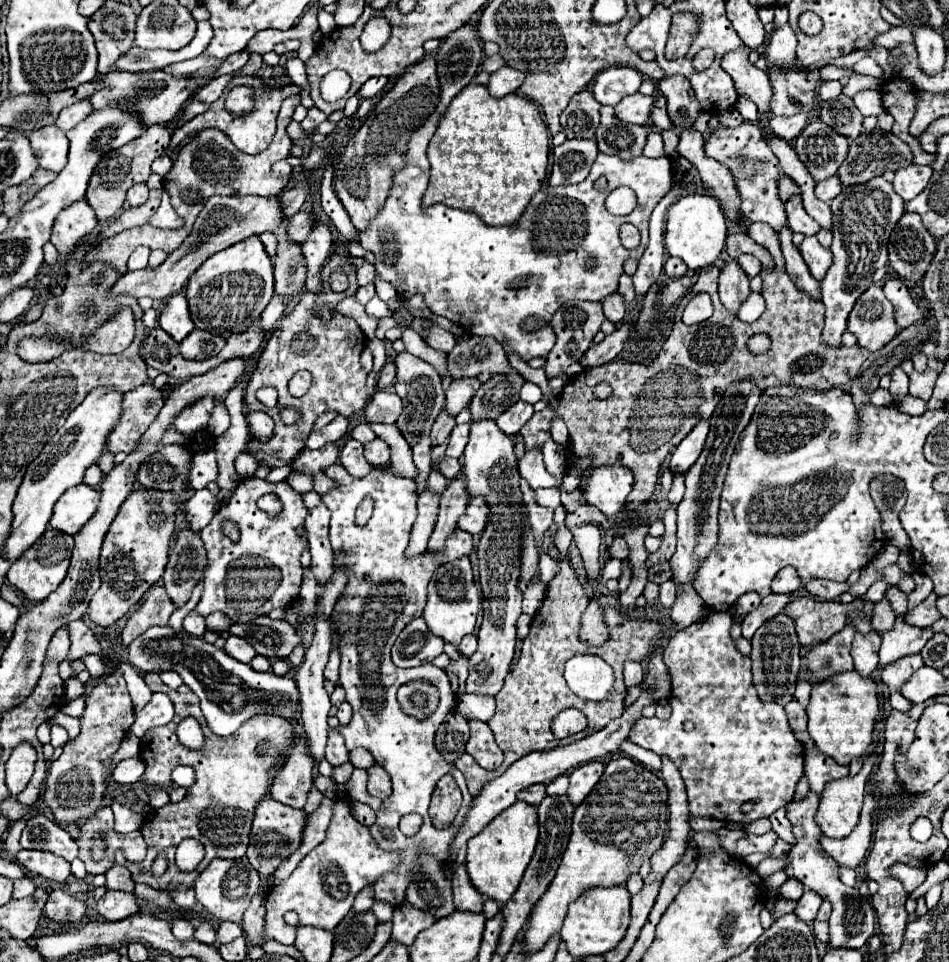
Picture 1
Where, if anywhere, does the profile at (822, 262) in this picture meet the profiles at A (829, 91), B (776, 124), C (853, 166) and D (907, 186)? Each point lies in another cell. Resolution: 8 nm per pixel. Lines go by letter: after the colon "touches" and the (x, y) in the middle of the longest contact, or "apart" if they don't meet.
A: apart
B: apart
C: apart
D: apart

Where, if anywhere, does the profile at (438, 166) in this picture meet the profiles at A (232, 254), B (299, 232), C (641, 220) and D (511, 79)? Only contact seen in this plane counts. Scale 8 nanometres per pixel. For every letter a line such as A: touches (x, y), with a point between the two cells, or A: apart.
A: apart
B: apart
C: touches (461, 208)
D: touches (500, 96)

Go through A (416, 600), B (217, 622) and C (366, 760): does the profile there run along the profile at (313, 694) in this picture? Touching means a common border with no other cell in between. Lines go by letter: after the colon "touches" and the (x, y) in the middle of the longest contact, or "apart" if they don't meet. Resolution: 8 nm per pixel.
A: touches (333, 631)
B: apart
C: apart

